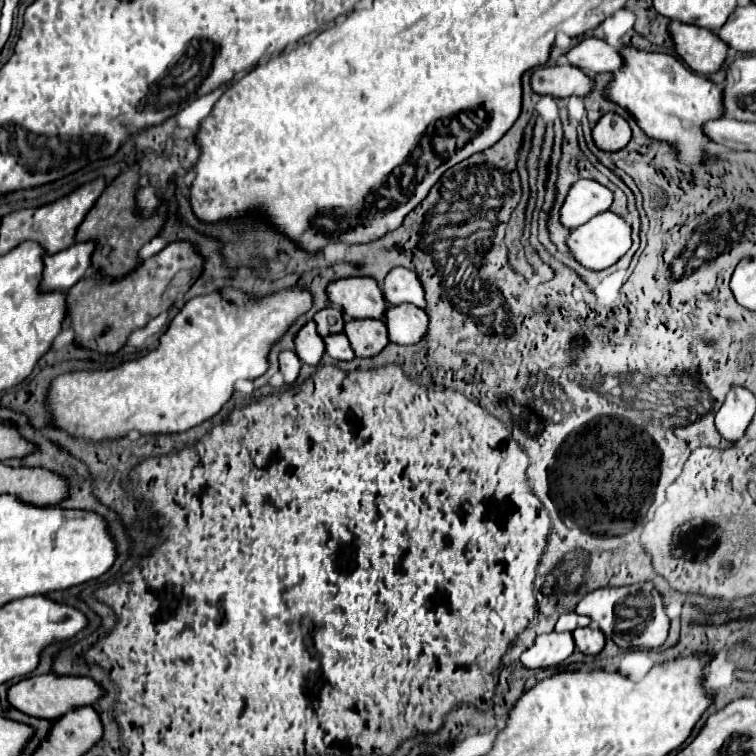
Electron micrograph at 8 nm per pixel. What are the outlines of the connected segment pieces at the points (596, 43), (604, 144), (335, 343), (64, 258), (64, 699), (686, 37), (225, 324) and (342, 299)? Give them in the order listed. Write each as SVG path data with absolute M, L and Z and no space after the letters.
M586 38L578 46L574 46L566 60L580 68L586 68L594 74L598 72L618 72L624 66L624 56L620 48L608 44L602 38Z
M608 112L594 126L592 138L598 148L602 148L606 152L616 152L628 144L628 140L632 138L632 130L620 114Z
M332 334L324 338L324 342L326 342L326 354L330 354L334 360L354 360L356 358L346 334Z
M76 242L70 248L44 258L42 290L68 290L80 278L84 278L92 266L92 254L96 244Z
M44 674L44 676L30 676L20 680L18 684L14 684L8 690L8 702L18 708L20 712L28 714L28 716L36 716L36 718L48 718L48 720L58 720L60 716L80 708L80 706L92 706L96 704L96 700L100 700L102 696L106 696L104 688L92 680L92 678L84 678L84 676L58 676L58 674Z
M672 22L668 30L676 44L678 56L698 74L718 72L728 58L728 44L722 42L712 30L680 22Z
M224 286L210 294L196 296L188 300L172 318L168 330L160 336L158 348L146 356L126 360L108 370L78 370L54 378L48 392L54 424L94 442L120 438L132 430L140 434L174 434L202 424L218 414L220 408L232 398L234 384L238 380L254 380L268 370L268 354L272 346L302 314L312 308L312 302L314 296L306 286L290 286L264 296L252 296L238 288Z
M342 278L328 286L328 298L344 308L348 318L384 318L386 300L374 278Z

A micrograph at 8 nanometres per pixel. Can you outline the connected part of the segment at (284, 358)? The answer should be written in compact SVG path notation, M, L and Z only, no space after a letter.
M286 350L286 352L280 354L280 372L284 374L284 378L286 378L288 384L292 384L292 382L298 378L300 366L302 366L302 362L300 362L300 358L296 356L296 352Z

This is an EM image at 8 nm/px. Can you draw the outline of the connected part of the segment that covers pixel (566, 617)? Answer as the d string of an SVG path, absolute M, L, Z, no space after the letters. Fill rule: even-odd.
M566 612L556 622L558 632L574 632L580 626L590 626L590 616L582 616L582 614L576 614L576 612Z

